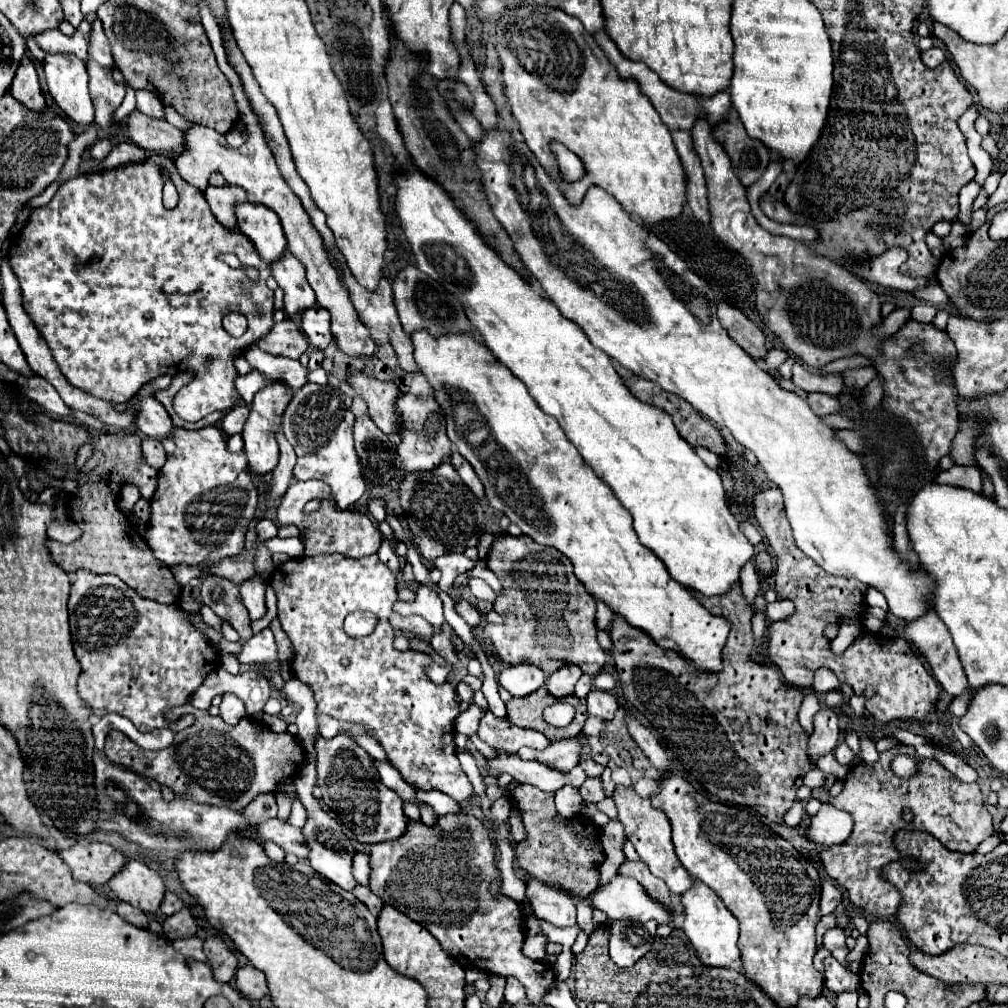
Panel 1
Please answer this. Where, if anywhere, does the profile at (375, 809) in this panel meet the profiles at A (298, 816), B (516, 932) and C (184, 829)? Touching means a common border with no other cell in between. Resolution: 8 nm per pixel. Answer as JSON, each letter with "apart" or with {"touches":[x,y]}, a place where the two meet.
{"A":"apart","B":{"touches":[392,839]},"C":"apart"}

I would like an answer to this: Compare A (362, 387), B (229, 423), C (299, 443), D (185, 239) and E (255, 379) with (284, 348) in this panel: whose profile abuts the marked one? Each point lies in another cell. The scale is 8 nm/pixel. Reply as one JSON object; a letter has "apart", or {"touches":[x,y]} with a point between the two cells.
{"A":"apart","B":"apart","C":"apart","D":{"touches":[265,334]},"E":"apart"}

